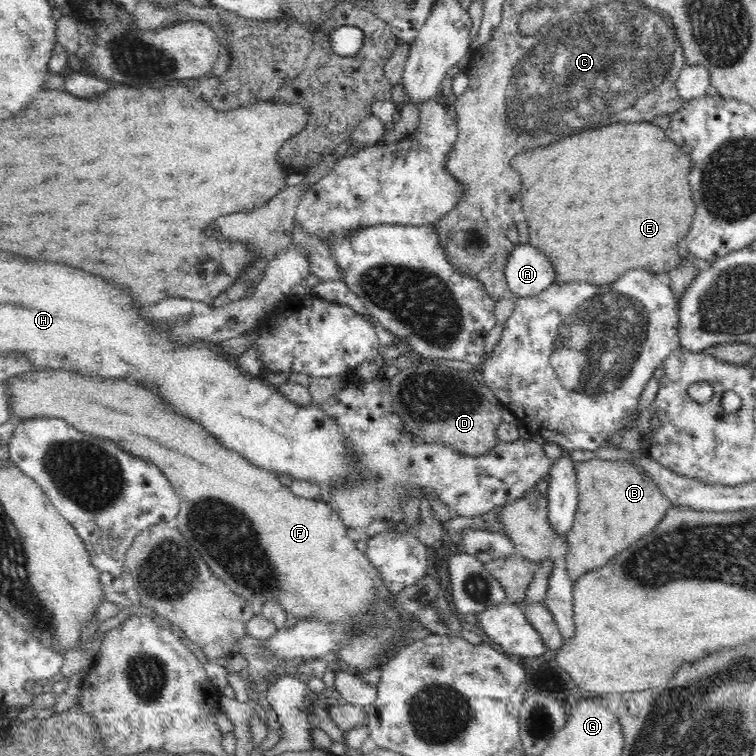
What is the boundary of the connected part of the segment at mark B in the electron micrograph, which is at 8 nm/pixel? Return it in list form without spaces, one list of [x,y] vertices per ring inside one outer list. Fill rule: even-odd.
[[[596,456],[588,461],[576,462],[574,469],[579,489],[579,504],[573,528],[565,538],[569,548],[565,559],[567,574],[573,583],[586,572],[610,564],[610,560],[614,560],[620,552],[624,552],[631,544],[655,530],[671,510],[671,501],[659,490],[658,483],[628,459],[602,460]]]

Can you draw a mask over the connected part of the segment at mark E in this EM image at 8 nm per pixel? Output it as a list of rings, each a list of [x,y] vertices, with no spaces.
[[[648,121],[624,122],[624,124],[608,124],[604,128],[598,130],[590,130],[590,132],[582,132],[576,136],[568,136],[560,142],[554,142],[546,148],[536,148],[536,150],[525,151],[518,157],[512,159],[511,167],[521,176],[521,202],[522,210],[526,214],[526,222],[528,222],[529,244],[538,246],[540,252],[544,252],[548,256],[548,260],[552,262],[554,270],[556,270],[555,282],[558,284],[588,282],[588,284],[610,284],[614,280],[618,280],[618,276],[622,276],[626,270],[630,268],[646,268],[648,272],[662,273],[672,271],[678,266],[682,260],[678,255],[678,242],[685,238],[693,221],[695,213],[695,202],[693,194],[690,192],[690,185],[686,176],[692,168],[692,159],[686,149],[680,148],[666,138],[666,132],[662,128],[648,123]]]

